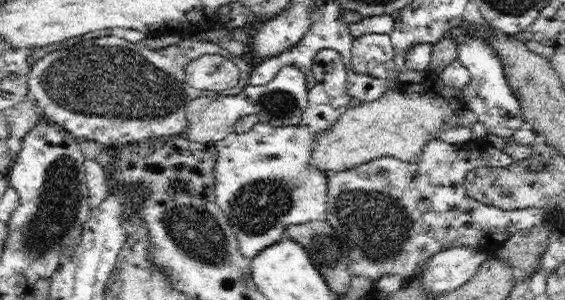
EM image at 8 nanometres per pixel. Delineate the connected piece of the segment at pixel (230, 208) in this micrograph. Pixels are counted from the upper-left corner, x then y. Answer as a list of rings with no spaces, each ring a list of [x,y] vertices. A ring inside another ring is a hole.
[[[332,49],[321,50],[313,65],[315,83],[308,90],[308,101],[302,119],[298,125],[272,127],[259,121],[248,132],[238,134],[231,131],[226,137],[215,142],[218,159],[214,165],[215,200],[223,214],[228,218],[233,232],[236,234],[238,245],[246,260],[251,261],[258,253],[276,244],[288,235],[292,224],[324,218],[327,210],[327,176],[326,171],[309,165],[311,149],[315,137],[332,124],[349,108],[350,94],[347,92],[347,71],[342,57]]]

